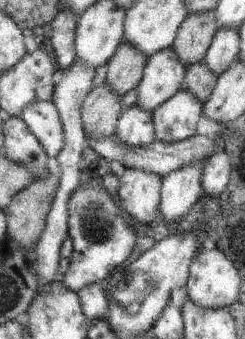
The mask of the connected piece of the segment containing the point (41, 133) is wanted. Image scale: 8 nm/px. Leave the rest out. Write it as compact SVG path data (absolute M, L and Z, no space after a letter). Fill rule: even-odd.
M34 101L22 112L22 118L51 157L58 157L66 144L62 115L52 101Z

